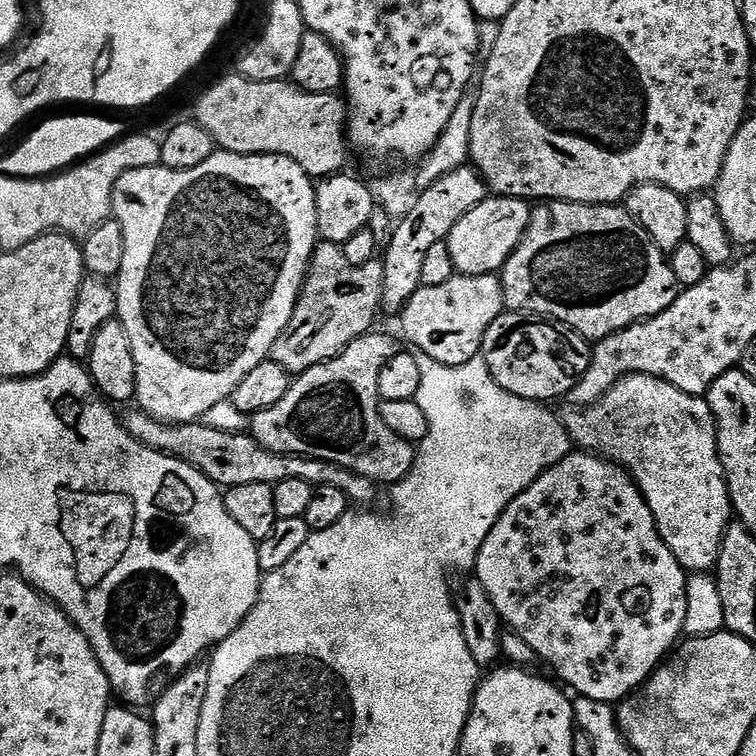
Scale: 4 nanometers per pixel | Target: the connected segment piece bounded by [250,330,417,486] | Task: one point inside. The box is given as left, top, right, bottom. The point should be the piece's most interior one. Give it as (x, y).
(331, 412)

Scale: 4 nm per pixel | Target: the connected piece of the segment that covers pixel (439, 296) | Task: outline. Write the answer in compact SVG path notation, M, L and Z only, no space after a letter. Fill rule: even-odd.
M454 275L450 282L442 282L442 286L420 287L410 298L398 320L404 327L404 336L413 344L416 352L430 354L434 362L442 362L446 366L462 366L466 362L477 359L481 355L486 338L486 330L506 311L504 307L504 286L499 275L462 276Z

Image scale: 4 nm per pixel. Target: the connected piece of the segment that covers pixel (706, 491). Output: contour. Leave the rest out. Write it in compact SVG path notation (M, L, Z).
M634 372L630 376L623 376L597 404L576 406L571 410L573 412L563 413L562 419L564 428L568 432L568 437L571 438L573 445L579 446L583 451L602 456L613 464L620 465L640 488L640 492L646 498L646 506L650 506L650 514L654 514L658 534L666 542L666 546L670 546L670 554L674 554L674 558L678 558L678 562L685 572L689 574L711 573L718 562L718 554L722 550L722 538L726 534L734 513L732 511L732 500L728 497L728 483L724 481L724 467L720 461L720 451L716 441L716 419L710 410L707 399L702 396L686 394L682 390L678 390L678 386L674 386L662 378L654 378L641 372Z

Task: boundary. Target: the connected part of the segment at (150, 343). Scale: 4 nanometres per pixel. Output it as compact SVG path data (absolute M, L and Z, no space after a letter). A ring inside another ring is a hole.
M217 150L206 162L201 162L190 170L170 170L163 166L130 170L118 178L112 191L110 208L114 218L122 226L126 238L126 254L122 254L122 270L114 287L118 306L116 315L130 334L130 346L134 350L136 367L136 399L139 411L147 412L158 420L173 424L191 424L199 421L218 402L229 399L232 392L262 361L272 355L274 342L286 330L294 314L296 299L304 287L304 277L308 274L308 264L318 243L318 214L316 213L316 184L313 177L306 174L298 162L285 156L251 156Z

